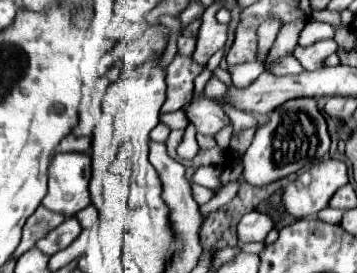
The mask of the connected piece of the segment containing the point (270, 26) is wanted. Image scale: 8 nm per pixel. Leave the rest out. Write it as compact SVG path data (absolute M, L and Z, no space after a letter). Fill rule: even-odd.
M267 19L259 25L259 29L257 29L257 53L259 53L257 63L263 63L267 59L267 53L273 47L277 33L279 33L279 27L277 27L275 19Z

